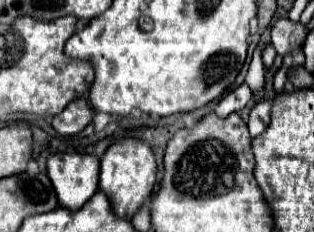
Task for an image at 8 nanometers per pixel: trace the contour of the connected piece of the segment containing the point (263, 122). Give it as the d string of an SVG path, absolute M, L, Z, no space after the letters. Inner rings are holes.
M265 100L265 102L255 104L255 108L251 110L249 122L247 122L251 138L257 138L269 126L269 122L271 122L271 106L273 106L273 100Z

